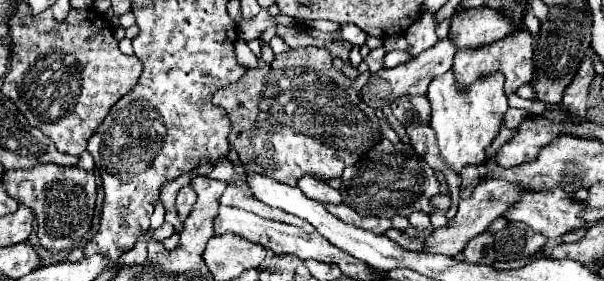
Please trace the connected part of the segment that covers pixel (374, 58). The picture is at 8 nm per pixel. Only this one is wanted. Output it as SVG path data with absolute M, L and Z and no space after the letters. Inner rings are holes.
M384 46L376 48L376 50L370 50L370 54L364 58L364 62L370 66L370 72L378 72L382 66L384 66Z

